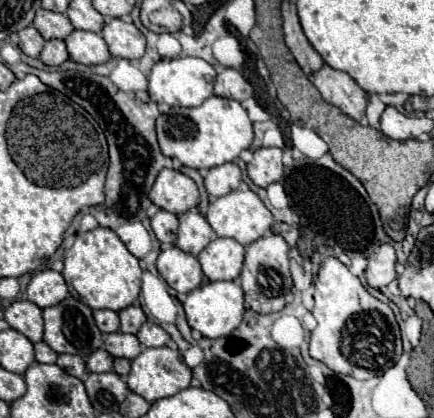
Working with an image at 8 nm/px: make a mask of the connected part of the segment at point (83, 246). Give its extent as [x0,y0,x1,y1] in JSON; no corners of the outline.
[62,228,142,310]

